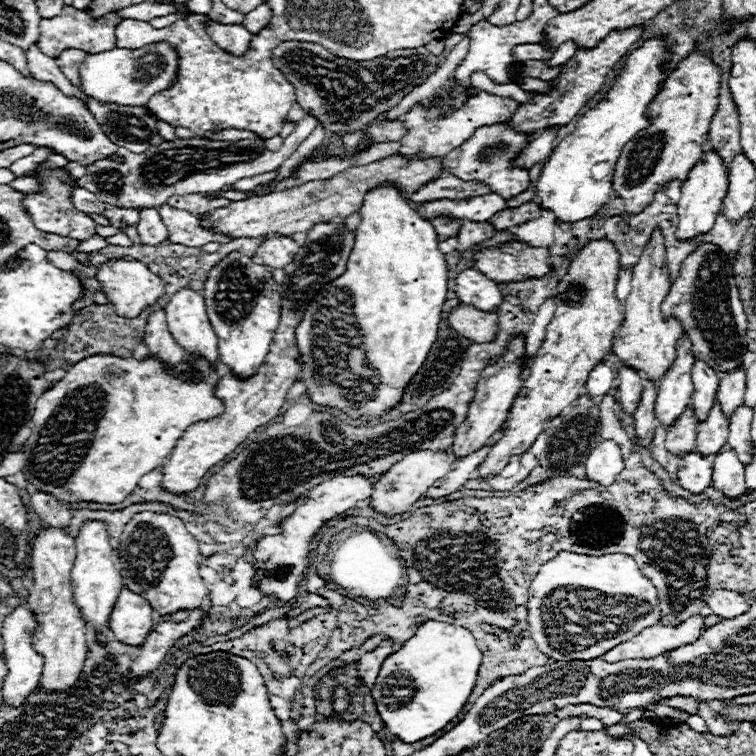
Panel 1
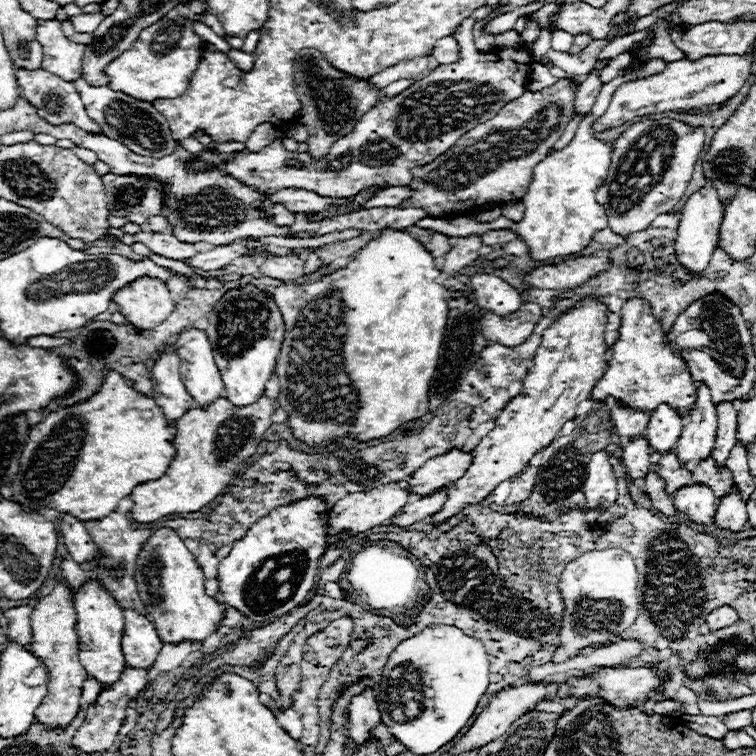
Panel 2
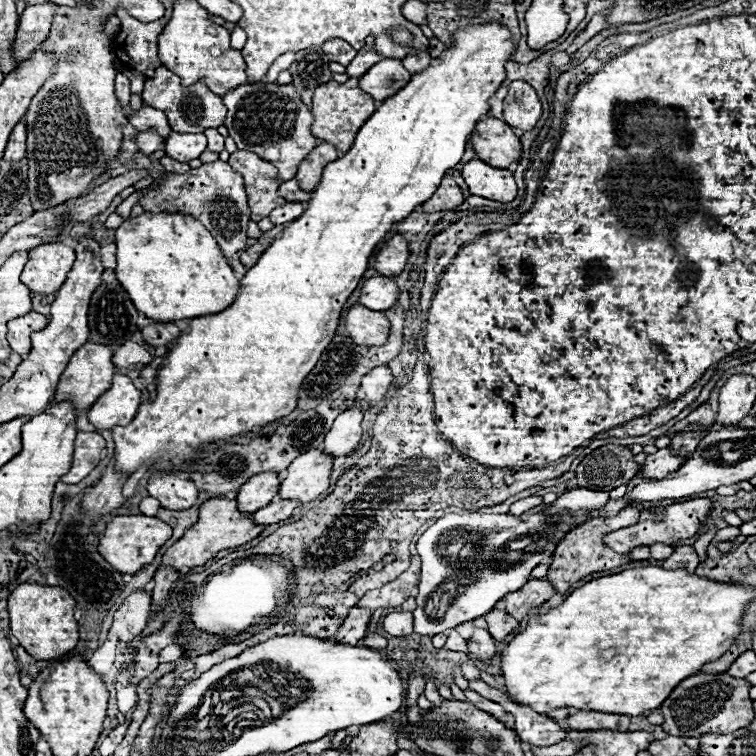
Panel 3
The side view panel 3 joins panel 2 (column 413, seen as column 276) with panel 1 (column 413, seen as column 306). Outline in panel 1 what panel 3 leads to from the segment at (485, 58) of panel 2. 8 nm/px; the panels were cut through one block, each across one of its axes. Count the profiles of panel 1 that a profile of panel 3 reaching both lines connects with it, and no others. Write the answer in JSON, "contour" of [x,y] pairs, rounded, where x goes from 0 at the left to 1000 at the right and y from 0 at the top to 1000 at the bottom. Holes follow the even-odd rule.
{"contour":[[[630,119],[630,122],[632,122],[632,127],[619,130],[616,138],[606,148],[601,148],[601,151],[595,151],[590,156],[579,156],[579,151],[574,146],[561,148],[556,140],[548,140],[534,153],[534,164],[540,169],[540,177],[529,185],[532,196],[524,204],[529,204],[529,206],[556,206],[556,209],[587,209],[595,198],[614,190],[614,185],[619,185],[627,177],[627,172],[632,172],[638,167],[656,164],[656,161],[667,161],[685,143],[683,132],[659,130],[659,127],[643,124],[638,119]]]}

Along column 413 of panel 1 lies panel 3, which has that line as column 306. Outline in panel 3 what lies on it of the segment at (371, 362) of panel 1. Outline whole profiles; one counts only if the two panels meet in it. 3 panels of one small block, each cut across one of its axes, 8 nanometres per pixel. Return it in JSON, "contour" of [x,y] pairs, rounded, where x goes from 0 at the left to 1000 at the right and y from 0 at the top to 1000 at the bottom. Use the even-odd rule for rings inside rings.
{"contour":[[[656,29],[643,32],[643,34],[611,37],[608,42],[603,42],[601,56],[593,61],[593,66],[582,77],[574,77],[571,85],[561,95],[553,95],[553,98],[545,101],[545,106],[542,106],[542,111],[537,116],[532,116],[529,122],[524,122],[524,127],[516,127],[513,132],[505,135],[503,143],[497,143],[497,148],[474,172],[466,196],[458,204],[452,204],[447,212],[431,217],[431,222],[426,228],[426,238],[418,246],[418,251],[413,254],[413,262],[407,265],[407,272],[405,272],[402,283],[397,288],[392,288],[389,294],[384,294],[384,296],[376,299],[376,304],[362,315],[362,320],[344,339],[344,344],[317,370],[317,384],[315,384],[315,392],[307,399],[307,405],[302,405],[302,410],[288,413],[288,415],[254,421],[251,431],[249,431],[249,439],[238,439],[238,444],[233,447],[233,455],[225,458],[225,463],[220,466],[217,479],[214,479],[214,484],[209,489],[204,526],[188,529],[180,553],[169,563],[153,563],[153,566],[148,566],[151,585],[153,585],[153,603],[151,603],[151,622],[153,624],[172,630],[172,627],[183,624],[190,616],[212,622],[212,624],[220,624],[220,622],[225,622],[230,616],[238,616],[238,614],[259,608],[265,603],[265,598],[275,587],[286,587],[286,585],[302,582],[302,579],[315,577],[315,574],[333,571],[336,566],[352,563],[352,561],[357,561],[362,556],[370,556],[370,553],[381,550],[394,537],[394,516],[397,516],[402,500],[413,492],[413,487],[423,476],[426,466],[439,452],[439,447],[444,442],[444,434],[447,434],[447,426],[450,426],[450,418],[452,418],[452,410],[455,410],[455,402],[466,392],[466,386],[471,384],[471,378],[474,378],[476,368],[481,365],[481,360],[487,357],[487,347],[489,347],[497,325],[508,317],[508,312],[519,304],[519,299],[524,294],[534,291],[550,272],[556,272],[563,265],[569,265],[571,257],[577,254],[577,249],[582,246],[582,238],[590,230],[590,225],[601,222],[608,214],[608,209],[614,204],[614,193],[619,188],[619,180],[627,175],[630,161],[643,153],[643,148],[646,148],[646,132],[661,116],[661,111],[667,106],[667,85],[675,79],[675,74],[677,74],[680,66],[683,66],[683,61],[675,56],[675,42],[667,34],[656,32]]]}

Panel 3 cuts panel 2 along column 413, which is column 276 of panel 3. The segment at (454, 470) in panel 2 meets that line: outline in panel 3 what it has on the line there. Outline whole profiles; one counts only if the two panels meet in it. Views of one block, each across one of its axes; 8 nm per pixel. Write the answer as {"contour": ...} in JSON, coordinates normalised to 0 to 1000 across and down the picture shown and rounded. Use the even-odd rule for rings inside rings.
{"contour":[[[347,624],[333,630],[320,646],[315,648],[315,675],[317,677],[339,677],[339,672],[349,672],[349,667],[357,667],[370,646],[370,627],[365,624]]]}

